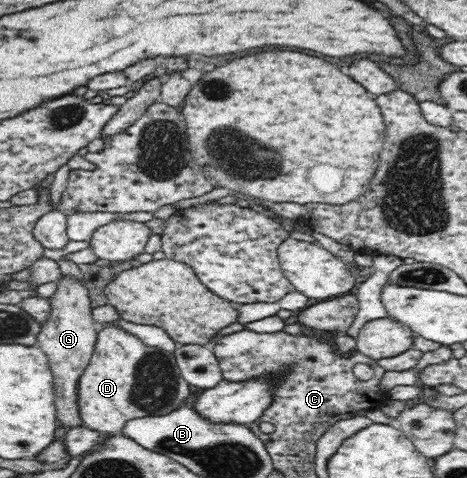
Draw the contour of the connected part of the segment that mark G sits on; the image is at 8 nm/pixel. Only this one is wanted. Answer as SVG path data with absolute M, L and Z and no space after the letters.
M60 278L55 294L48 299L51 312L41 324L36 345L47 355L54 378L57 422L68 431L83 426L78 411L78 384L94 353L98 332L95 329L87 288L81 281Z

